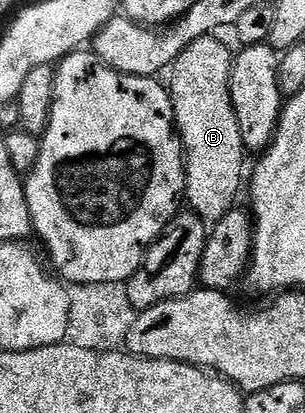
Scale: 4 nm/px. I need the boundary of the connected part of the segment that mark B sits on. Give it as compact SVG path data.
M217 35L205 36L192 46L185 48L180 58L174 61L172 71L169 73L168 91L170 101L174 107L174 123L178 129L178 135L184 149L184 163L186 165L186 190L185 203L193 213L201 216L206 222L213 222L224 218L239 203L238 191L243 191L242 175L247 175L246 159L248 153L244 146L244 138L240 134L240 122L236 118L236 110L232 106L232 94L230 93L230 71L234 65L234 56L226 44L218 41Z

